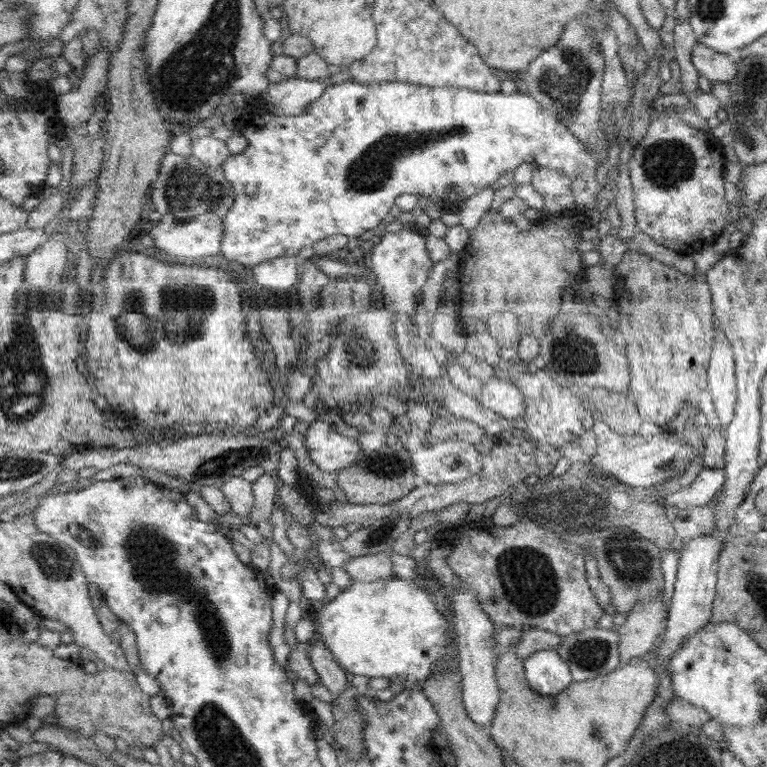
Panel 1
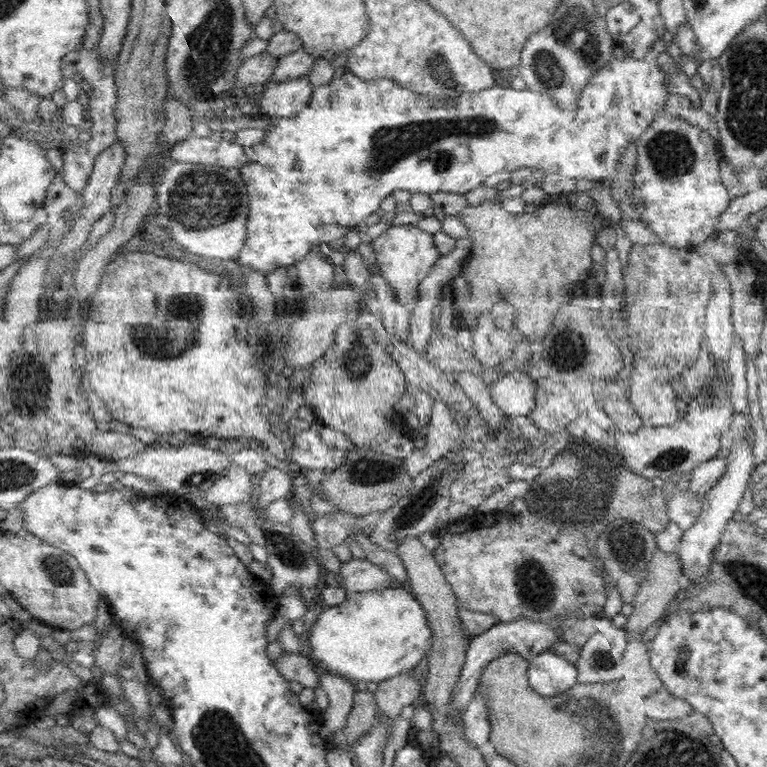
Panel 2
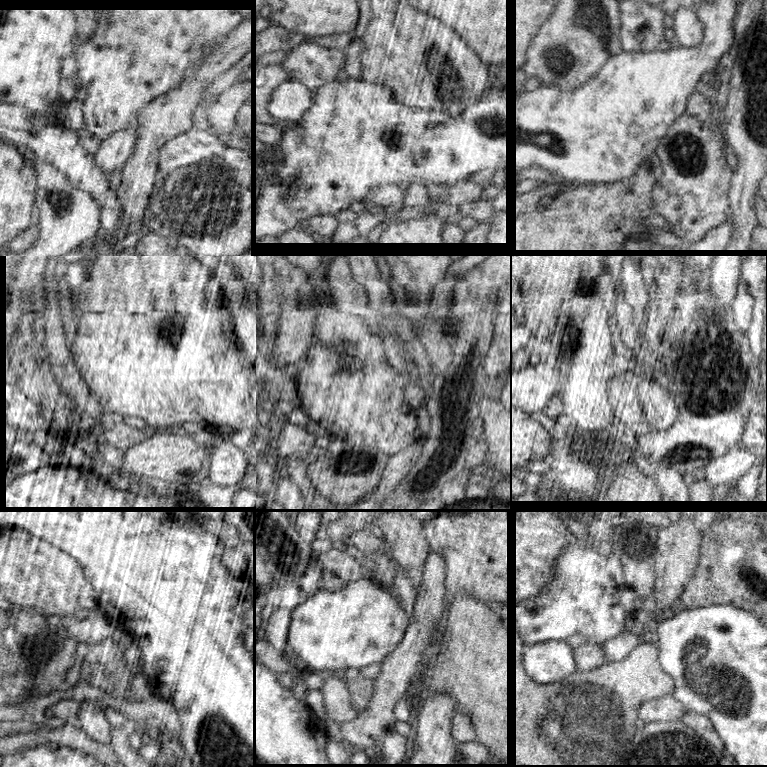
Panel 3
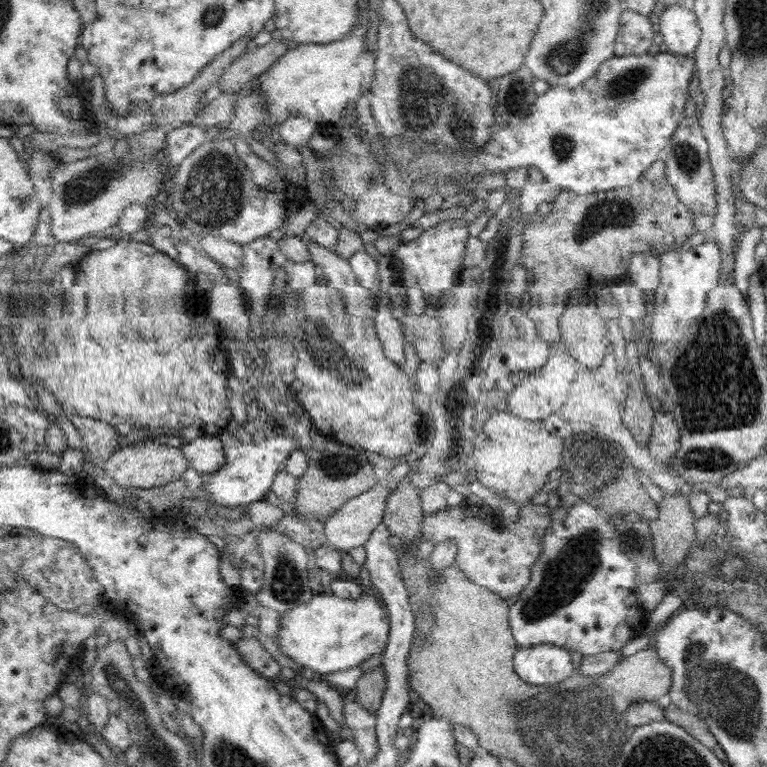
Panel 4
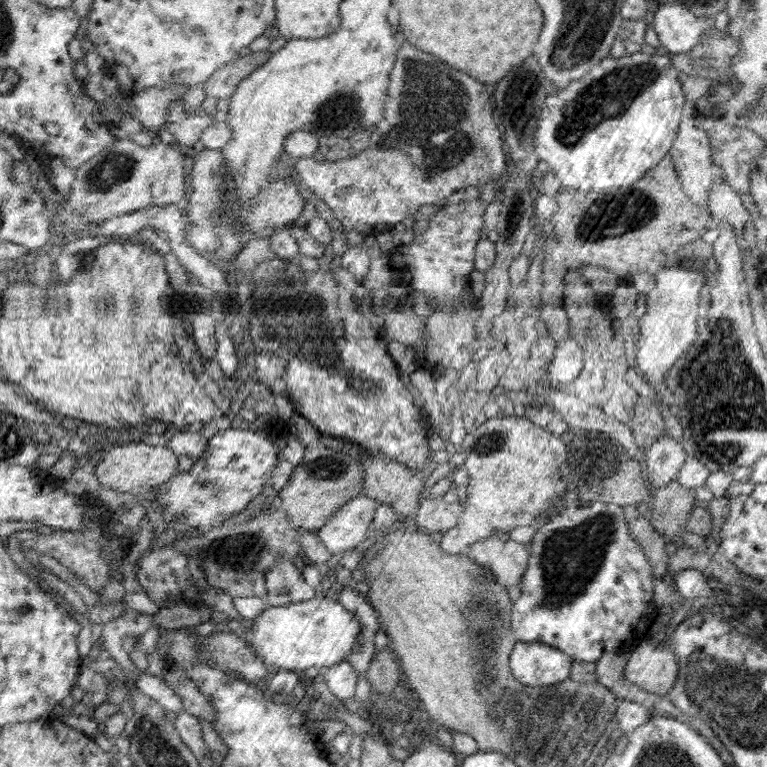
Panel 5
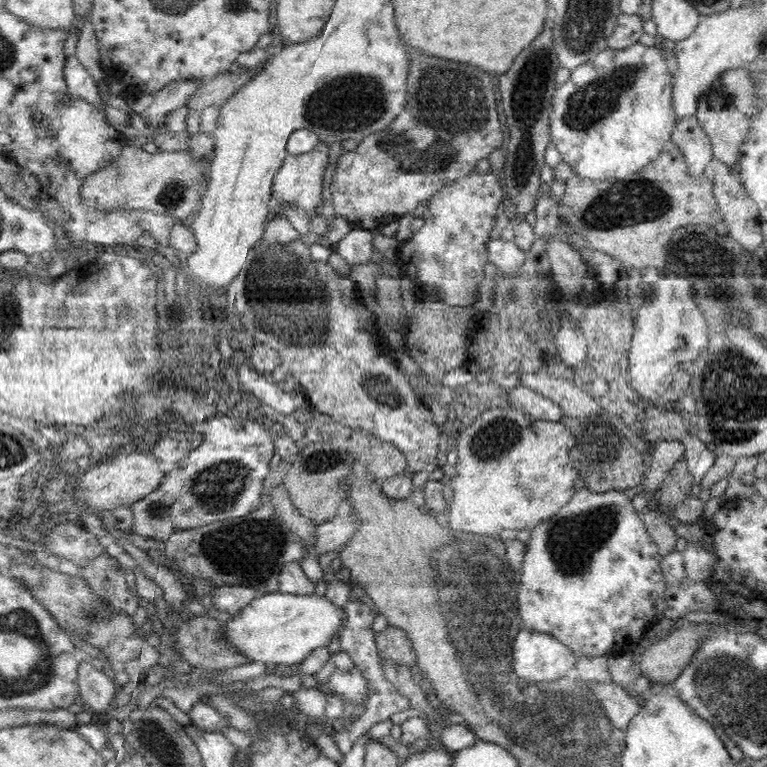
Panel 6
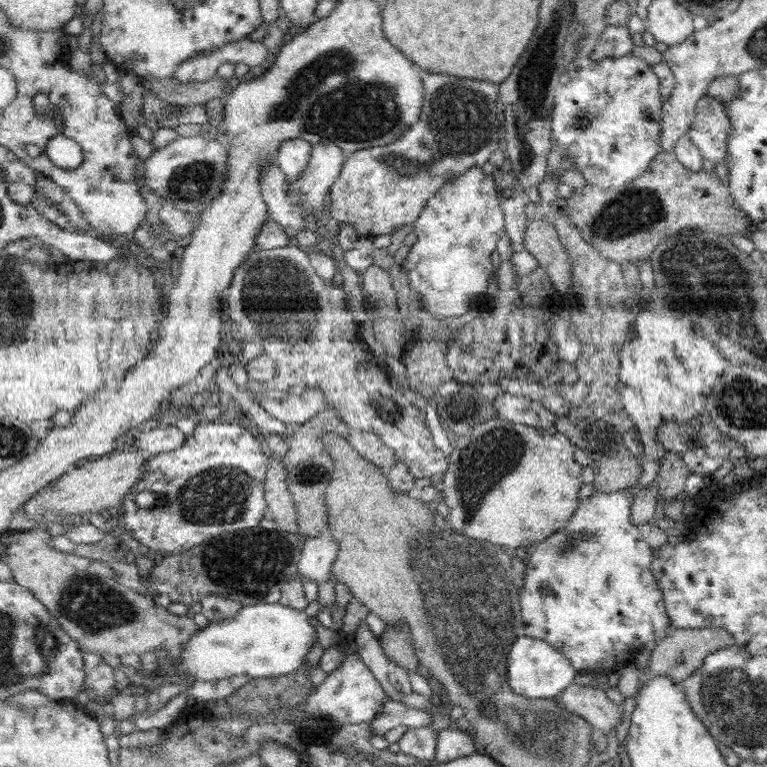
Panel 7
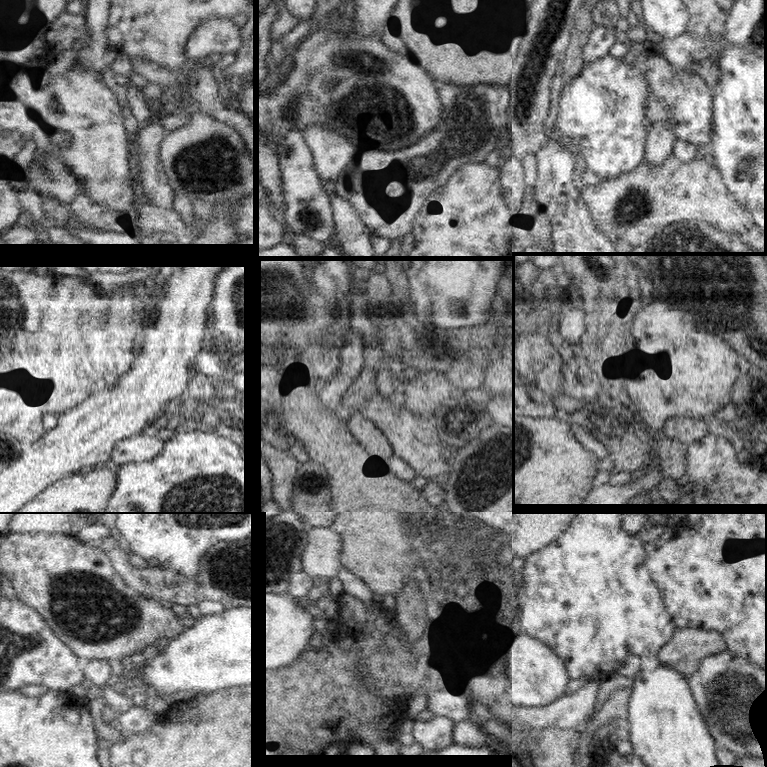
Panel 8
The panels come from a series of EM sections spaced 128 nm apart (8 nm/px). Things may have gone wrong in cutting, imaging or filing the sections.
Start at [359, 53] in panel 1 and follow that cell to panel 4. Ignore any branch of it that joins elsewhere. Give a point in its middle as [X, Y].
[315, 3]

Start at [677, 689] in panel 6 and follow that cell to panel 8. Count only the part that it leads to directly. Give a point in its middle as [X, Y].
[740, 703]

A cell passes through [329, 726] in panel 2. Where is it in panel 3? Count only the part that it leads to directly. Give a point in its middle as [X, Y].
[337, 704]

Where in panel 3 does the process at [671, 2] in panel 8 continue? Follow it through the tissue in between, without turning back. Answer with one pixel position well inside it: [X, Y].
[687, 31]

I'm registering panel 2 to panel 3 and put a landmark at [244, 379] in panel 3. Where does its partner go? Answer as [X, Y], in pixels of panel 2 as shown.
[242, 390]

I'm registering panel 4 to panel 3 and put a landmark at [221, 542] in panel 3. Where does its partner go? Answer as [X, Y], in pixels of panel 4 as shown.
[224, 542]

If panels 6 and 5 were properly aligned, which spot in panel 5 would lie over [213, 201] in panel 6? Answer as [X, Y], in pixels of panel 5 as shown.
[216, 192]

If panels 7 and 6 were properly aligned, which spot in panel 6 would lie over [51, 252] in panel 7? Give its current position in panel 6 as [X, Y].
[48, 261]

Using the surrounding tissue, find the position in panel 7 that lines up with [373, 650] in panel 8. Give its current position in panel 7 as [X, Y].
[363, 662]

